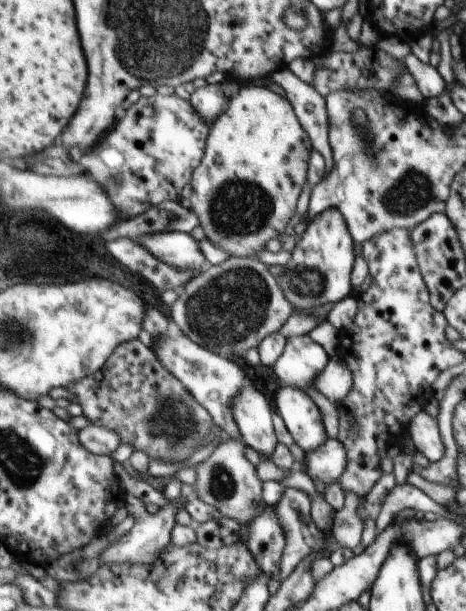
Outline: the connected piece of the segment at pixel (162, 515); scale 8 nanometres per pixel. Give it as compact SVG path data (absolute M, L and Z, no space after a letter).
M127 494L124 505L129 513L133 515L135 523L123 538L113 543L109 549L106 549L106 551L99 556L99 566L121 562L152 565L167 545L172 542L172 531L177 525L177 513L183 508L186 509L187 503L189 503L189 501L181 496L175 501L170 501L169 505L160 508L156 513L151 514L145 510L146 503L143 503L141 499L137 499L134 495Z

